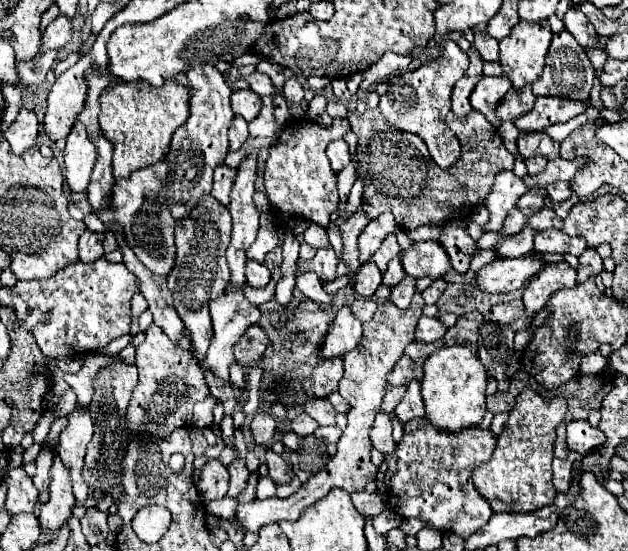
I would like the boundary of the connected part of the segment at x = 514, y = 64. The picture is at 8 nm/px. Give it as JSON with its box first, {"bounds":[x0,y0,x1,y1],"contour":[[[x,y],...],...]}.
{"bounds":[500,20,552,90],"contour":[[[520,20],[512,28],[510,36],[500,42],[500,66],[516,90],[524,84],[536,82],[542,76],[550,40],[552,30],[546,20]]]}

